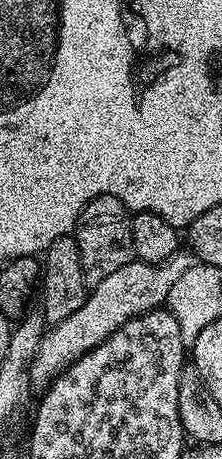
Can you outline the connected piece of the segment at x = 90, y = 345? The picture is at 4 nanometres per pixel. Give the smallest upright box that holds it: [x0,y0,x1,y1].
[30,250,196,390]

